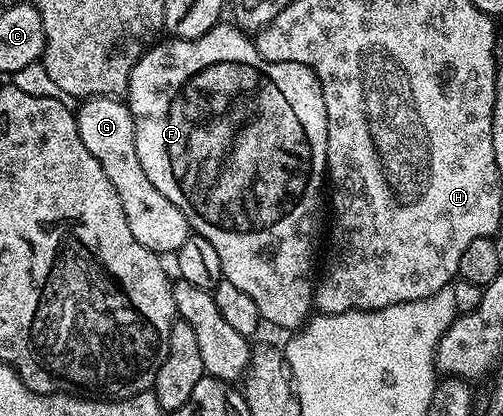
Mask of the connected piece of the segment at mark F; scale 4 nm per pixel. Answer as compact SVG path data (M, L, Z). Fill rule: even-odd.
M235 24L215 26L214 28L210 28L210 32L206 32L206 36L198 36L194 40L172 38L171 40L167 40L168 42L164 41L160 40L153 44L150 49L144 51L144 55L140 57L138 64L134 64L134 72L130 72L130 84L128 85L128 93L126 95L128 110L132 114L134 128L136 129L136 151L138 152L138 160L142 164L142 172L146 172L146 176L150 176L150 184L154 184L154 188L158 188L158 192L162 192L162 196L166 196L166 200L170 200L170 204L174 204L182 212L182 216L186 216L189 227L195 233L201 234L206 240L210 240L210 244L214 244L214 252L218 252L220 273L223 281L242 288L242 292L246 292L246 296L250 296L250 300L254 300L254 304L258 304L258 312L261 319L267 325L269 322L272 326L281 326L282 329L288 330L287 332L295 332L309 321L310 315L314 310L312 241L316 238L316 217L320 214L320 189L326 186L326 171L328 169L328 117L326 116L326 100L322 96L322 88L320 87L318 76L309 66L303 66L297 62L271 62L270 60L266 60L258 52L255 41Z

